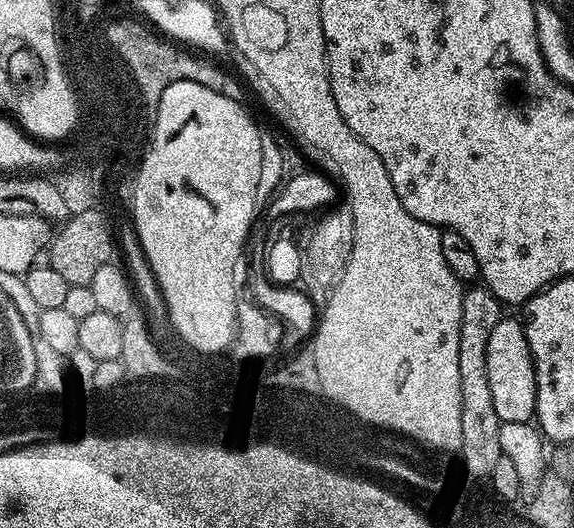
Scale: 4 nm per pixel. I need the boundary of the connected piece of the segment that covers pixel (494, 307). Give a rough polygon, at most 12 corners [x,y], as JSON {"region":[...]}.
{"region":[[488,288],[461,299],[460,421],[469,469],[502,457],[487,342],[503,317]]}

